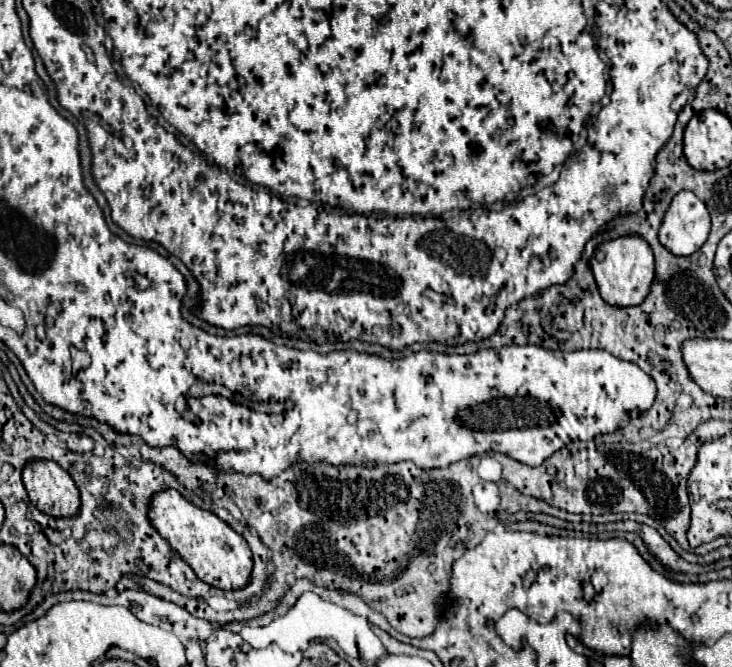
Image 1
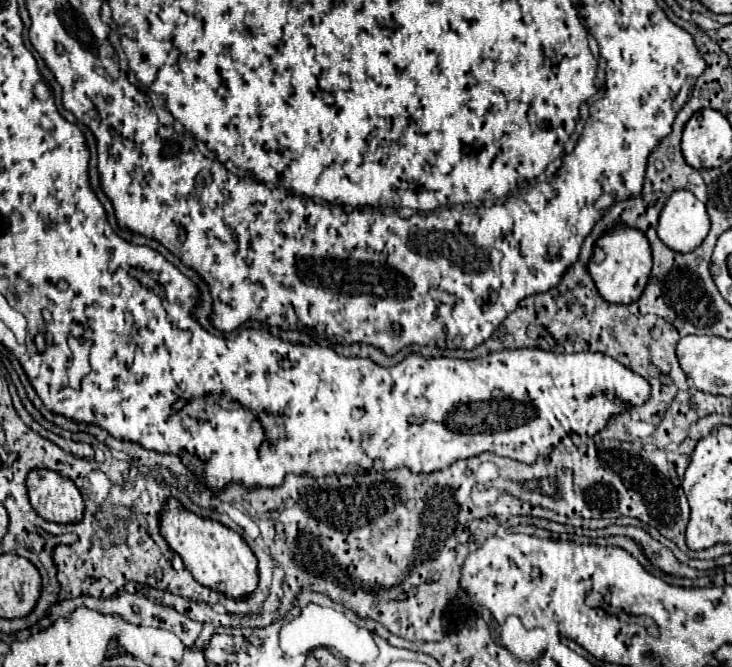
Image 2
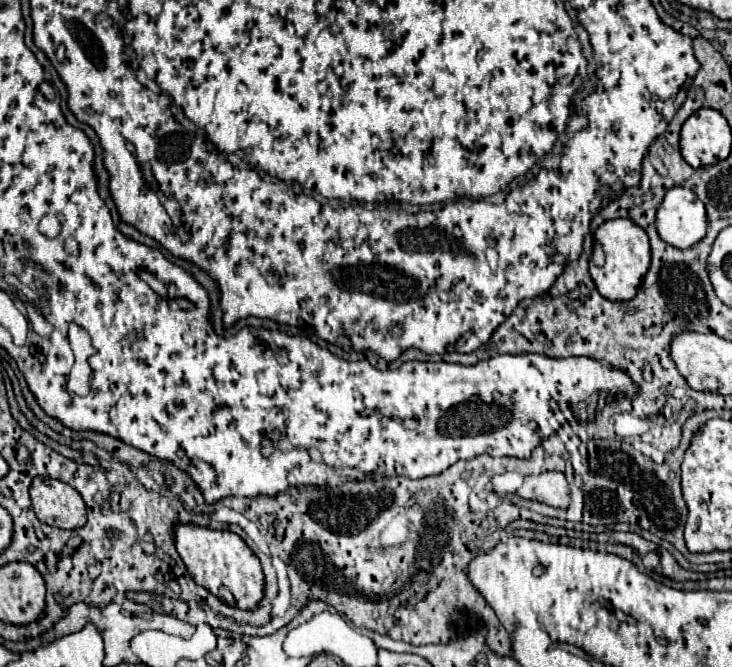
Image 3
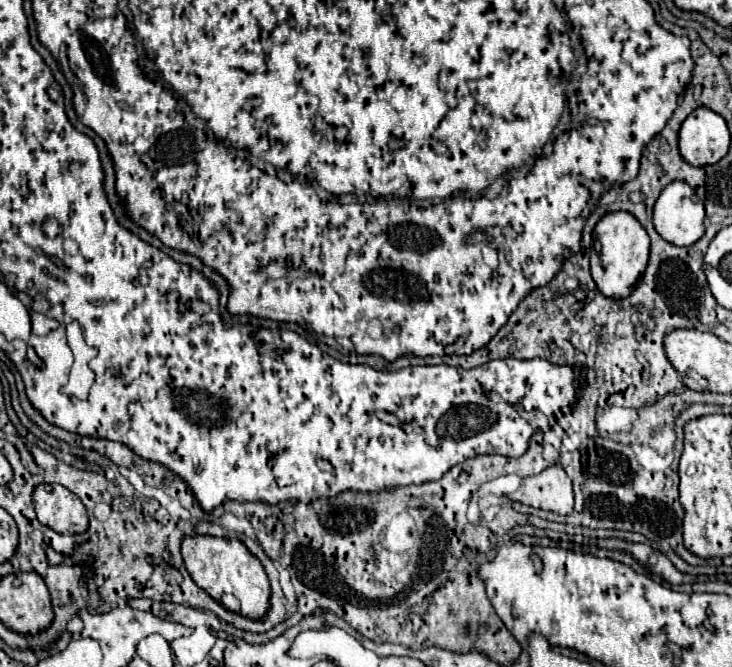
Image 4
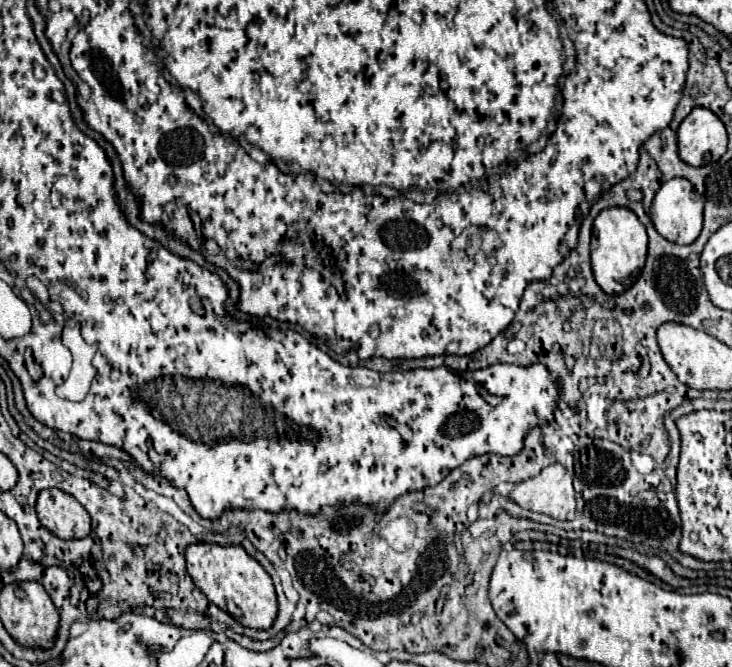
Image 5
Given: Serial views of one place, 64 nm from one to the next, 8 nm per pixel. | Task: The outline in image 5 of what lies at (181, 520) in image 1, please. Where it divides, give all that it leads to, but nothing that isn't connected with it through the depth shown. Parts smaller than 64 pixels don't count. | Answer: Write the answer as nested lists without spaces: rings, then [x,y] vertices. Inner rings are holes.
[[[190,544],[186,548],[186,566],[194,584],[206,594],[210,602],[218,608],[226,610],[226,602],[234,600],[250,628],[270,628],[276,618],[276,592],[272,586],[272,578],[260,566],[258,560],[246,554],[242,546],[220,546],[220,544]]]

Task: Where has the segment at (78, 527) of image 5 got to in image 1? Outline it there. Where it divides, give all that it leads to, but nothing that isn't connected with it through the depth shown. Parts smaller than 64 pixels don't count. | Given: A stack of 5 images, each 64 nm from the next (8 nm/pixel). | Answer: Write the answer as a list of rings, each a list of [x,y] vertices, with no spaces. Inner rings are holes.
[[[28,460],[22,470],[22,480],[30,500],[44,514],[74,516],[78,512],[78,488],[54,460]]]

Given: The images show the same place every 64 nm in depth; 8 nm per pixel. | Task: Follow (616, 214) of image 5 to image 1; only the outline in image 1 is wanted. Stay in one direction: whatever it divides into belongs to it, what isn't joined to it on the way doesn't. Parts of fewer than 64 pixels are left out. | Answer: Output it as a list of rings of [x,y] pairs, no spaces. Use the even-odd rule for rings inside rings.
[[[624,236],[610,242],[604,242],[600,250],[606,254],[604,262],[594,262],[592,272],[596,278],[596,284],[600,288],[602,298],[618,308],[638,306],[646,300],[650,294],[650,286],[654,280],[654,256],[646,240],[640,236]]]

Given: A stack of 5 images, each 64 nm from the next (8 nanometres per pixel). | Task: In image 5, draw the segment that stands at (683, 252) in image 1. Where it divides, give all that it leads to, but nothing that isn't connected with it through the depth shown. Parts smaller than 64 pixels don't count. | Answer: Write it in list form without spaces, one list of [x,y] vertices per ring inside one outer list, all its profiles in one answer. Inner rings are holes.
[[[672,178],[664,182],[662,188],[656,192],[650,208],[650,218],[658,234],[664,236],[666,240],[674,244],[692,244],[702,232],[702,208],[704,200],[698,196],[694,186],[684,178]]]

